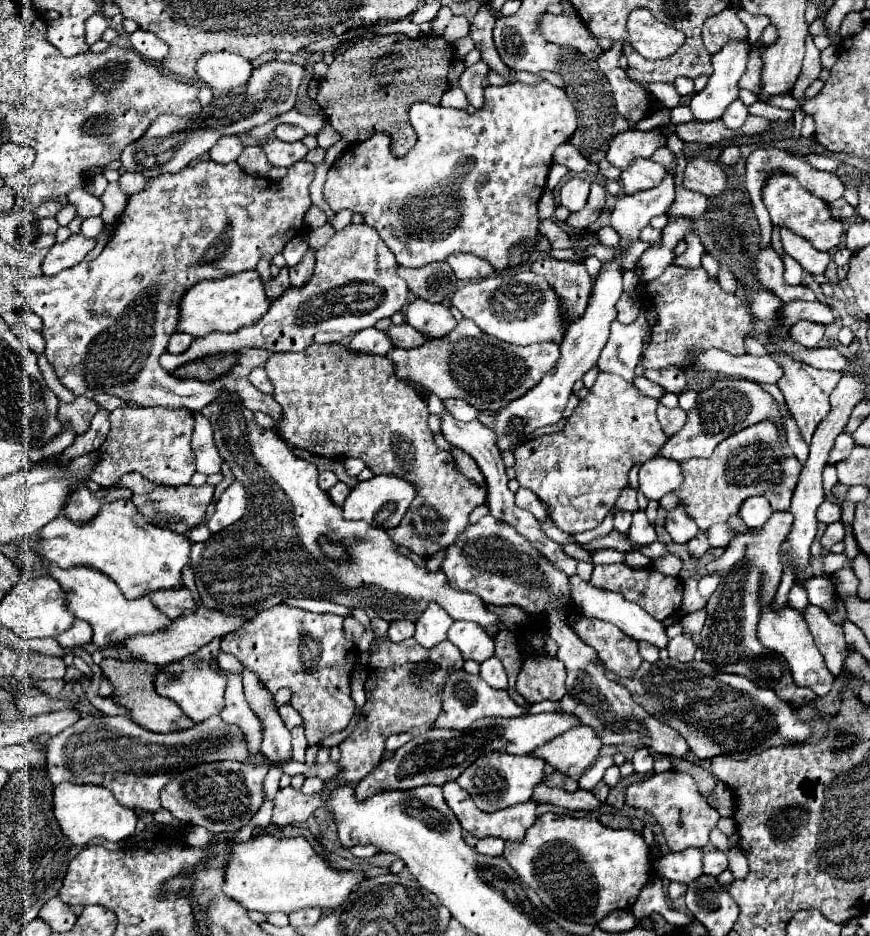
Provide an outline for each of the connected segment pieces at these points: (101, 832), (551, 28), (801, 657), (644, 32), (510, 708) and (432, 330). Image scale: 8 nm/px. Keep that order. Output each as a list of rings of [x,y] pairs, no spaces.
[[[60,783],[54,789],[54,815],[62,827],[62,833],[74,841],[74,845],[86,845],[92,837],[104,837],[108,841],[128,839],[138,823],[134,809],[128,809],[116,801],[106,787]]]
[[[546,13],[540,23],[542,35],[546,41],[556,43],[556,45],[568,45],[580,55],[598,61],[602,47],[598,41],[590,35],[586,25],[580,21],[580,17],[574,15],[550,15]]]
[[[772,603],[762,607],[762,615],[758,621],[758,639],[764,647],[784,655],[784,659],[790,665],[794,683],[798,687],[808,687],[812,691],[818,693],[818,697],[824,697],[830,693],[832,689],[832,673],[828,671],[824,657],[820,655],[818,647],[814,645],[814,639],[808,631],[808,623],[804,621],[804,615],[796,609],[792,609],[790,605],[784,605],[782,609],[776,609]]]
[[[634,9],[628,17],[628,39],[644,55],[666,57],[684,41],[684,33],[660,23],[646,9]]]
[[[464,669],[456,671],[448,677],[446,687],[444,687],[444,705],[442,711],[438,715],[438,719],[434,721],[436,729],[466,729],[468,725],[472,725],[476,719],[482,717],[520,717],[526,715],[530,707],[522,707],[516,705],[506,691],[500,689],[492,689],[482,677],[478,675],[468,675]]]
[[[416,299],[406,309],[406,323],[414,329],[426,333],[430,339],[444,337],[456,327],[456,319],[452,317],[450,309],[442,303],[428,303],[422,299]]]

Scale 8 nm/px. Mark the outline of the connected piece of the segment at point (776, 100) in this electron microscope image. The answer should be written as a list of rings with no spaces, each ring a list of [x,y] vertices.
[[[778,95],[778,97],[772,97],[768,103],[782,109],[792,109],[792,111],[798,107],[798,101],[792,99],[792,95]]]

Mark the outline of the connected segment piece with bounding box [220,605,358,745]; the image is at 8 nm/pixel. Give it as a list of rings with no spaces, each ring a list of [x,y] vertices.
[[[276,605],[258,613],[242,629],[222,637],[220,649],[232,653],[246,669],[256,673],[270,693],[276,693],[280,687],[292,691],[290,705],[302,715],[310,745],[318,743],[324,733],[338,733],[348,727],[354,713],[350,675],[356,669],[358,655],[344,637],[344,617]]]

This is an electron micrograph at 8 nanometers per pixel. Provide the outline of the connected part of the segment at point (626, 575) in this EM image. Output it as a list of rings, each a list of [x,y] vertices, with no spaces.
[[[594,565],[594,573],[590,583],[598,589],[604,591],[612,591],[612,593],[620,593],[624,595],[628,601],[638,603],[646,613],[650,613],[654,619],[664,621],[666,617],[672,617],[682,601],[682,581],[678,577],[670,577],[664,575],[656,569],[630,569],[628,565]]]

